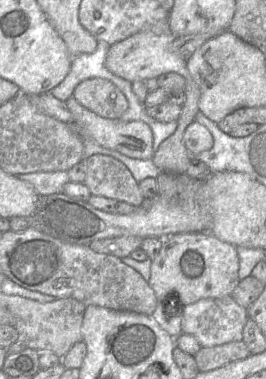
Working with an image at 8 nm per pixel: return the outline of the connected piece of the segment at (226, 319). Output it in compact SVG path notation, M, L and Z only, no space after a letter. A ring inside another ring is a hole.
M233 297L206 298L183 307L182 333L193 336L199 344L214 347L243 339L243 329L249 319L247 309L238 305Z

